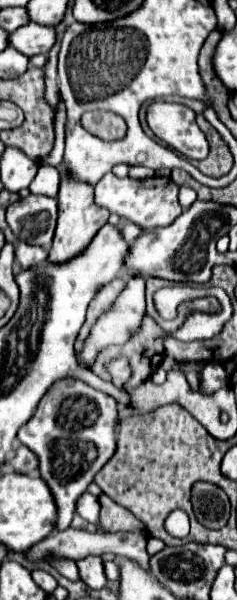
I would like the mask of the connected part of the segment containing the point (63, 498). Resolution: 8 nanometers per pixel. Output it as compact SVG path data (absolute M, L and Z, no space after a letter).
M60 381L40 401L34 417L20 429L18 439L40 457L40 475L48 481L56 505L60 505L58 529L66 529L76 513L76 501L88 489L94 475L116 453L118 403L114 397L88 387L82 381Z

